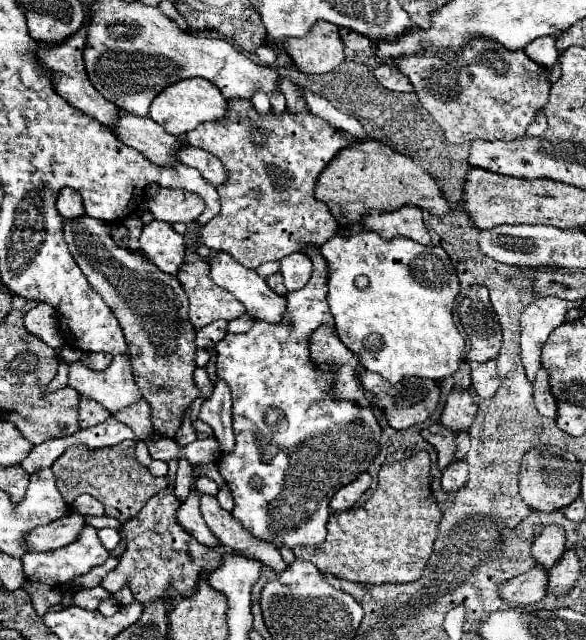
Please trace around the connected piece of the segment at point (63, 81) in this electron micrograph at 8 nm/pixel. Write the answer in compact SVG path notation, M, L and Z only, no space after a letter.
M85 21L85 25L75 33L71 35L65 43L57 45L57 47L51 47L51 49L45 49L39 53L39 59L53 69L55 77L53 77L53 83L55 83L55 89L57 93L69 101L73 107L77 107L79 111L83 111L85 115L97 119L99 123L103 123L105 127L113 129L113 125L119 121L119 109L117 105L113 105L111 101L103 99L99 95L99 91L93 87L93 83L89 81L87 77L87 71L85 71L85 63L83 63L83 49L85 49L85 39L87 39L87 27L89 27L89 21Z

